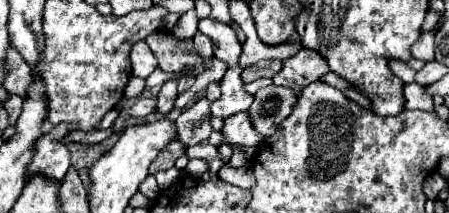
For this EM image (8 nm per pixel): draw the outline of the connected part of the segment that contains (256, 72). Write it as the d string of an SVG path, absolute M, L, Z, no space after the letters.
M261 60L255 66L245 68L245 76L249 76L247 82L253 82L257 78L273 78L281 70L281 60Z

